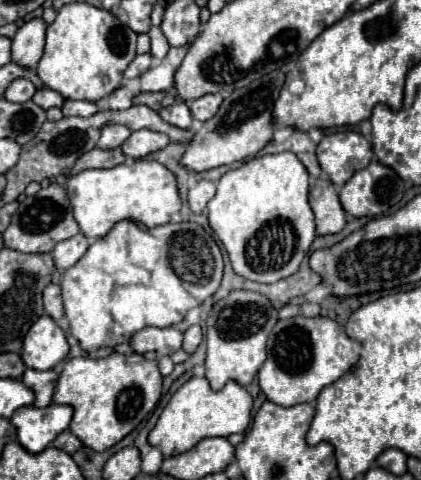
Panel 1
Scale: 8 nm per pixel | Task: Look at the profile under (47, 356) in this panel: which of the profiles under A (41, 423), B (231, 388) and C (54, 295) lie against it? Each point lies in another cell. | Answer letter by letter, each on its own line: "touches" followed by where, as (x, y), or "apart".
A: apart
B: apart
C: touches (51, 317)

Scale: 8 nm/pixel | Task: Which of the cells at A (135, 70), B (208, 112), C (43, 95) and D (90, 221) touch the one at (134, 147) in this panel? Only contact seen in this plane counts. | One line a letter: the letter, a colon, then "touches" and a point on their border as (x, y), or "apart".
A: apart
B: apart
C: apart
D: touches (136, 158)

